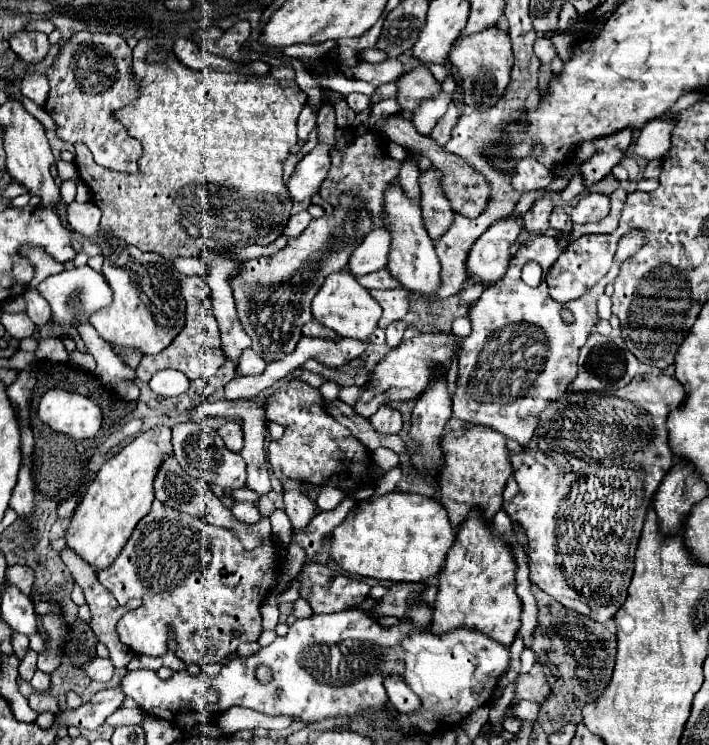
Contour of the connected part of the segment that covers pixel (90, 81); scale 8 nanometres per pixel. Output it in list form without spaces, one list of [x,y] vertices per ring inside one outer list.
[[[77,32],[71,42],[65,44],[57,62],[47,70],[49,94],[45,102],[45,112],[55,122],[55,134],[71,144],[83,142],[91,150],[97,164],[119,170],[119,172],[137,172],[137,160],[141,158],[141,144],[133,140],[127,130],[113,120],[113,112],[131,104],[139,96],[139,80],[133,80],[131,74],[131,48],[125,38],[119,34],[93,34],[93,32]]]

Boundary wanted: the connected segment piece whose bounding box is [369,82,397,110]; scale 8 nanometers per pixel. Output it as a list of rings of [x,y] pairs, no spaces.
[[[389,82],[389,84],[385,84],[385,86],[379,86],[379,88],[377,88],[377,92],[371,96],[369,110],[371,110],[371,108],[377,104],[377,102],[381,102],[381,100],[395,98],[395,94],[397,94],[397,88],[395,88],[395,84],[393,84],[393,82]]]

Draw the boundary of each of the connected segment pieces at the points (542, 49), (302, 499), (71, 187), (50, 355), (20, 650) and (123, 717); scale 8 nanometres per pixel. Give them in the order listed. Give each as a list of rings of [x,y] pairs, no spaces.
[[[539,36],[539,38],[535,40],[533,52],[535,52],[535,56],[537,56],[543,64],[551,64],[551,60],[553,60],[555,54],[557,54],[553,42],[551,42],[547,36]]]
[[[285,480],[283,500],[285,500],[285,512],[289,514],[289,520],[295,528],[299,530],[305,528],[315,516],[315,504],[303,494],[303,486],[297,484],[297,480]]]
[[[69,178],[69,180],[63,180],[61,182],[61,198],[65,200],[65,202],[73,202],[75,200],[75,188],[77,188],[77,182],[79,182],[79,178]]]
[[[48,338],[39,341],[35,356],[39,361],[51,363],[66,363],[69,360],[69,354],[59,338]]]
[[[13,630],[12,636],[13,637],[12,637],[11,644],[15,651],[15,655],[20,660],[23,660],[23,658],[26,655],[27,650],[29,649],[29,639],[27,636],[22,635],[14,630]]]
[[[121,706],[119,710],[115,710],[115,712],[107,718],[107,724],[111,724],[113,728],[115,728],[115,726],[123,726],[123,724],[137,724],[137,726],[139,726],[145,716],[147,716],[147,712],[141,710],[141,708]]]

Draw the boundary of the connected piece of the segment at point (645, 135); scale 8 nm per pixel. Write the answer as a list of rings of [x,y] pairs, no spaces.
[[[657,118],[645,124],[637,132],[635,142],[635,154],[645,160],[661,160],[667,150],[671,148],[671,132],[673,132],[673,120]]]

